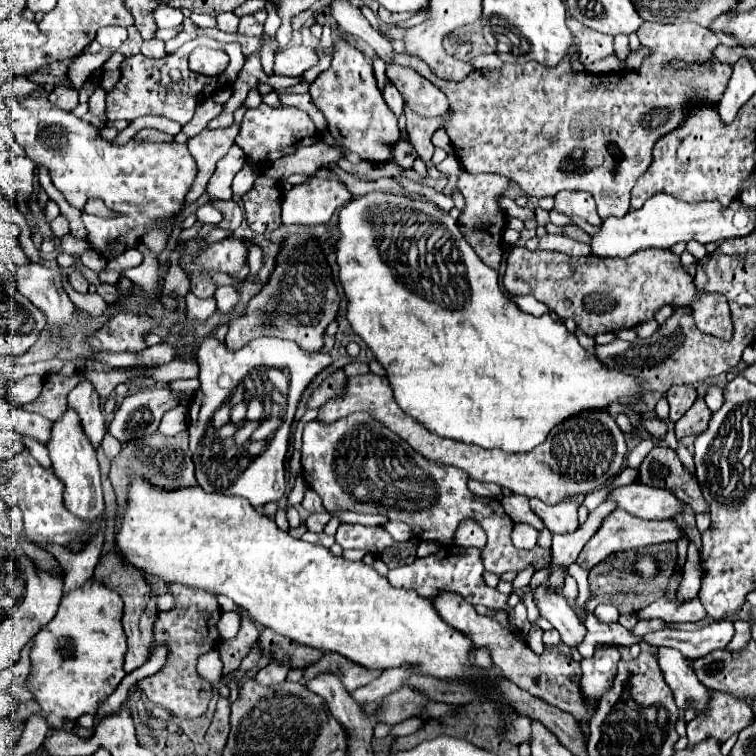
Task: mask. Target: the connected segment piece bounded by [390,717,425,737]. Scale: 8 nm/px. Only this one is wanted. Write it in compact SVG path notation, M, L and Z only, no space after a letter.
M413 717L393 726L392 730L390 731L390 734L398 737L407 736L421 728L424 723L425 721L423 721L422 719L418 717Z

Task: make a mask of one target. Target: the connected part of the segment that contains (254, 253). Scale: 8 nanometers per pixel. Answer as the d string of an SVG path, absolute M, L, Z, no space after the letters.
M253 247L249 251L249 275L257 275L261 269L263 269L263 251L259 247Z

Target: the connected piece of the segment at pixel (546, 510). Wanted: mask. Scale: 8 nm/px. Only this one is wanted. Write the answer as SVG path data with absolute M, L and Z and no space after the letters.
M537 497L531 499L531 511L543 519L551 533L573 533L577 529L577 509L577 497L567 497L567 501L559 501L555 505L547 505Z

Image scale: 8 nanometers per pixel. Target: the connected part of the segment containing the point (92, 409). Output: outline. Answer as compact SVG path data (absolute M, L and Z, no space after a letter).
M81 377L77 387L67 395L67 401L69 401L69 407L73 407L79 413L81 425L83 425L87 437L91 439L93 447L99 447L99 443L105 435L105 417L101 411L99 395L97 395L95 387L91 385L91 381Z

